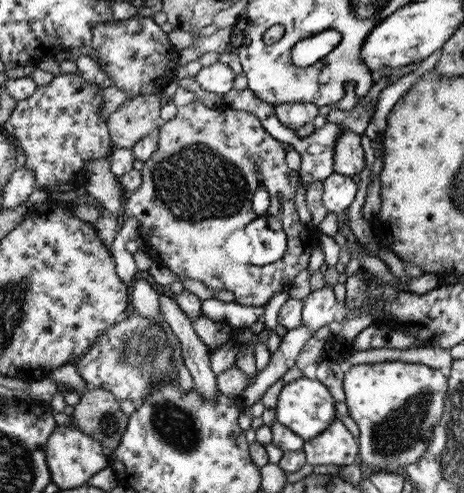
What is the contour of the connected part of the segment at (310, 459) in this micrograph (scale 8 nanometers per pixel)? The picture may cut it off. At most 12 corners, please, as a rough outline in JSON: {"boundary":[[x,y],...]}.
{"boundary":[[335,419],[305,441],[306,463],[341,467],[356,462],[356,438]]}

